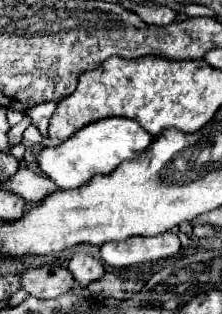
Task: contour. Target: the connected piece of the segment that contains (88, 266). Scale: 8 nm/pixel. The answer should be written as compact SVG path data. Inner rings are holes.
M75 254L71 260L69 260L69 272L75 276L75 282L85 288L89 286L91 282L103 278L105 274L105 268L101 264L101 260L93 258L93 256L87 256L87 254Z

